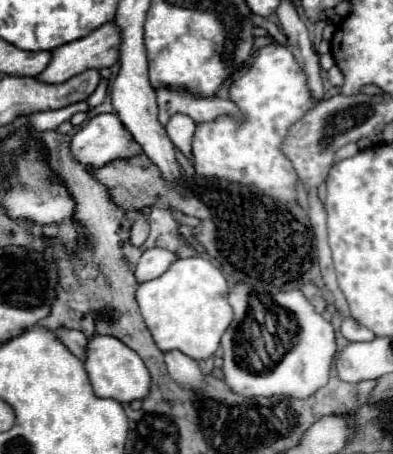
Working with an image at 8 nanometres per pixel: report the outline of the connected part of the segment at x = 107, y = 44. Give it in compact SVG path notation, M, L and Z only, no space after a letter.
M116 21L104 23L102 27L98 27L96 31L92 31L90 35L76 39L72 43L66 43L58 49L54 49L52 61L46 67L46 71L42 75L38 75L38 79L42 79L44 83L64 83L66 79L84 73L86 69L102 69L102 67L112 67L118 61L118 51L120 51L120 41L122 41L122 31L116 25Z

